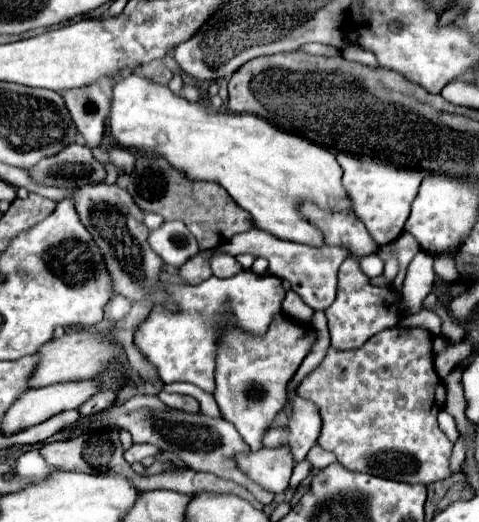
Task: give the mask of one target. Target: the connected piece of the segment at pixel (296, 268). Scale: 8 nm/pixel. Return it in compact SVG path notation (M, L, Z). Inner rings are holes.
M252 228L250 232L236 234L230 242L220 246L224 252L238 256L238 254L256 254L258 258L266 258L270 262L268 270L278 278L286 278L292 284L292 290L314 310L326 310L336 298L336 274L348 250L342 246L306 246L298 242L280 240L260 228Z

